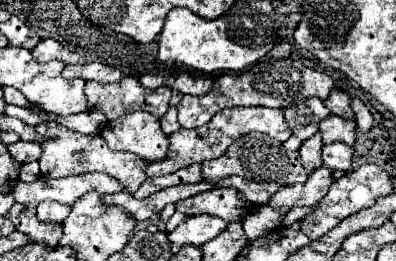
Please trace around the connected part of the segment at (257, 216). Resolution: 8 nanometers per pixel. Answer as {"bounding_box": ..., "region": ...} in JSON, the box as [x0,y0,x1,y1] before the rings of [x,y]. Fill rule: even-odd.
{"bounding_box":[242,204,290,242],"region":[[[262,204],[256,206],[256,210],[252,214],[248,214],[242,224],[244,224],[244,232],[250,236],[250,242],[254,238],[258,238],[260,234],[268,234],[270,230],[276,230],[282,226],[284,216],[290,210],[282,210],[282,208],[272,208],[270,204]]]}

